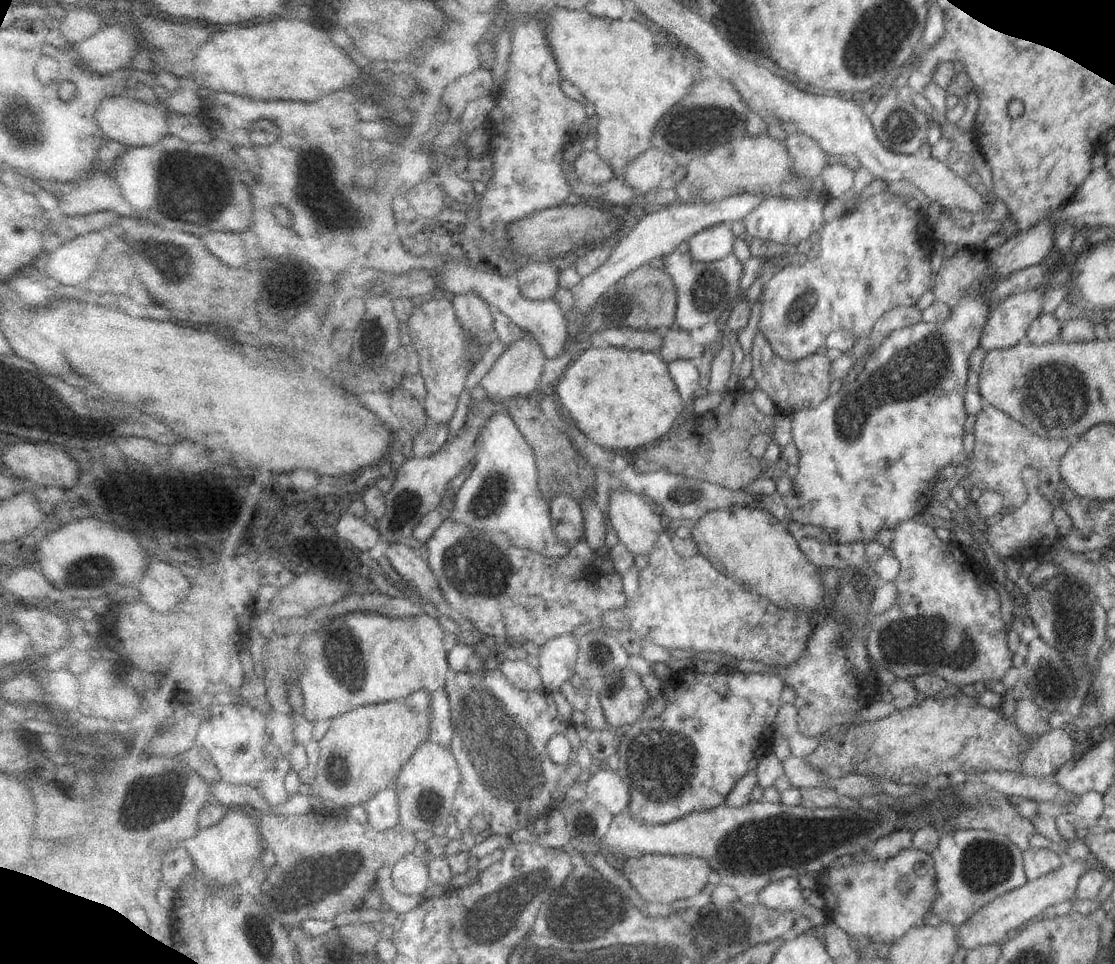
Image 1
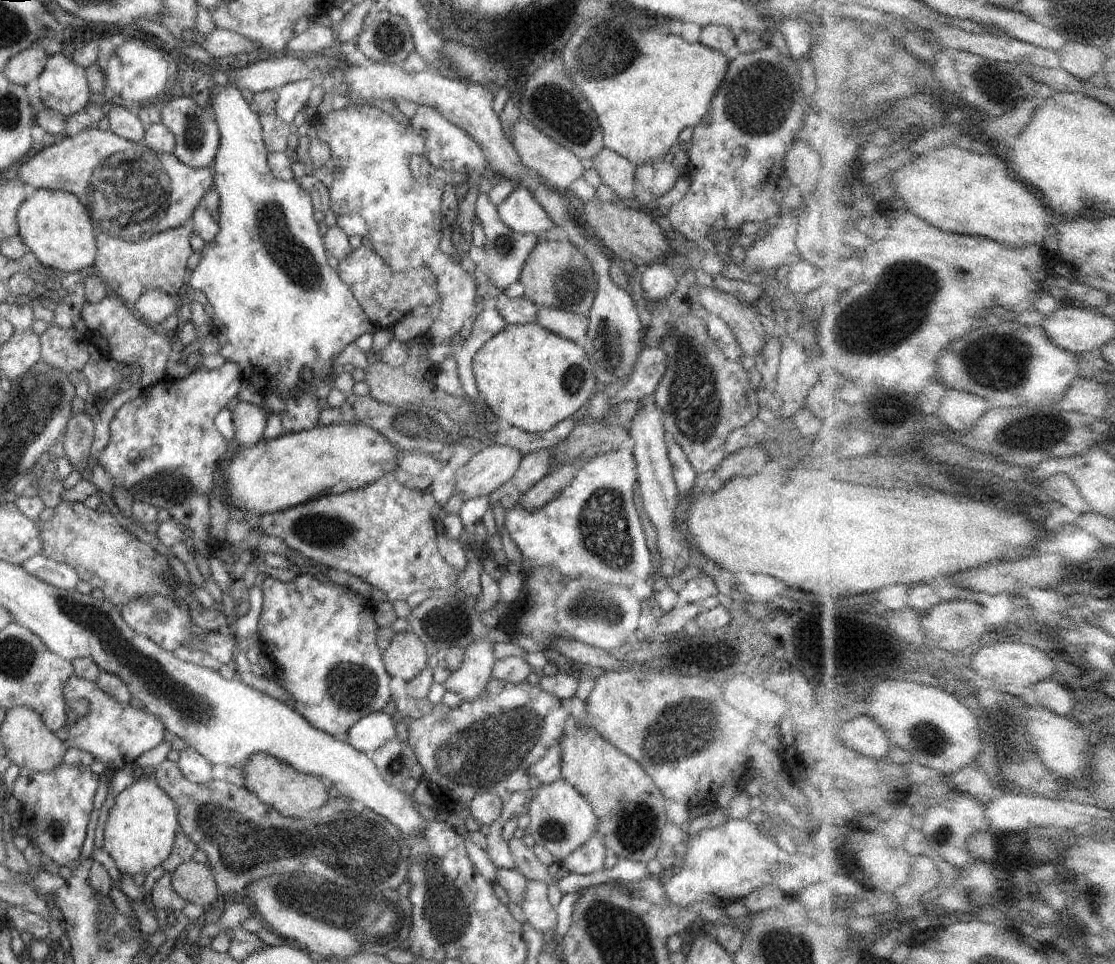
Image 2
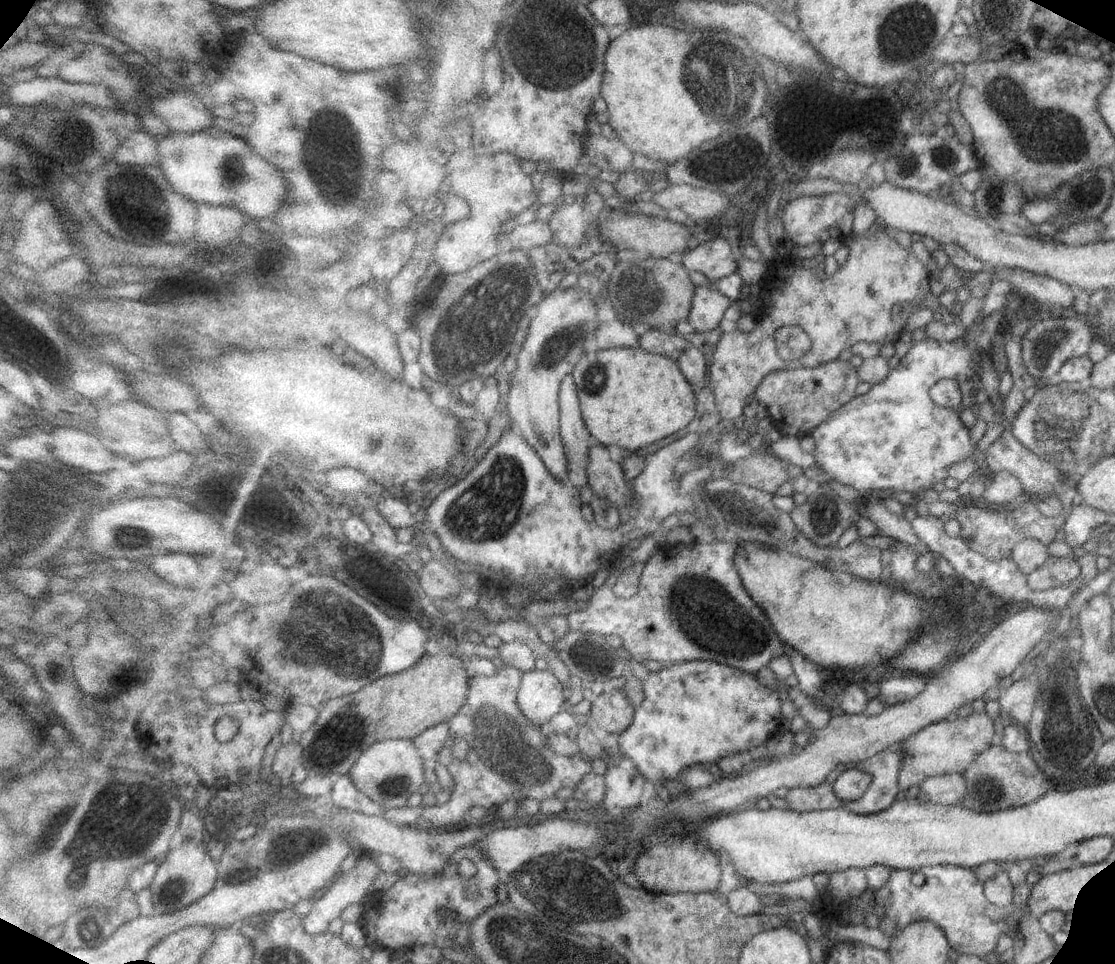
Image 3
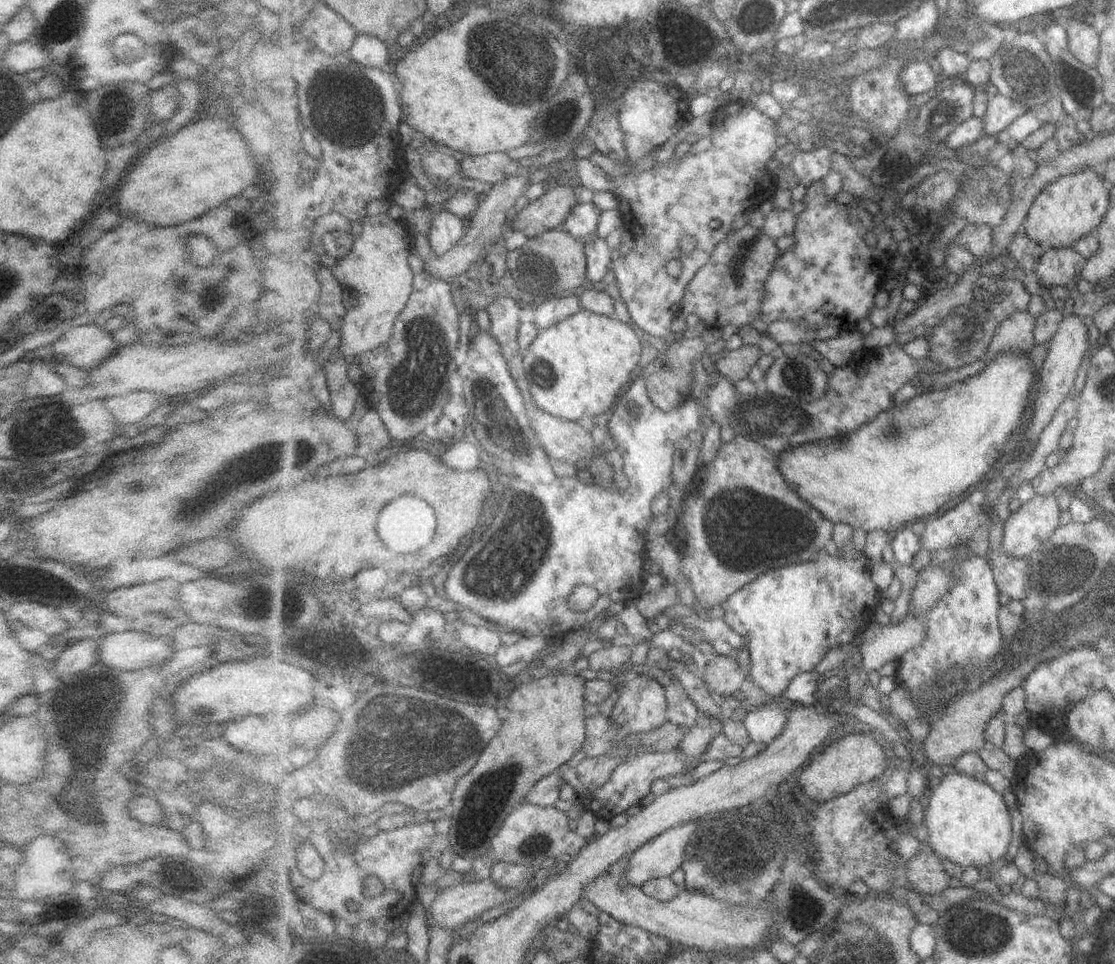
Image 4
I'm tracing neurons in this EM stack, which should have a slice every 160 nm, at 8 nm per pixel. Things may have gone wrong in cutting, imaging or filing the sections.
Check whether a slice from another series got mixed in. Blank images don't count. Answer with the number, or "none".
none

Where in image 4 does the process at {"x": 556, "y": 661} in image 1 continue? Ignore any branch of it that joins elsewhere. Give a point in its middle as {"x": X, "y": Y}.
{"x": 643, "y": 707}

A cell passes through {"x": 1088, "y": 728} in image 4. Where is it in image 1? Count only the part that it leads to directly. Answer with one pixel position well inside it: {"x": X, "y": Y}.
{"x": 928, "y": 949}

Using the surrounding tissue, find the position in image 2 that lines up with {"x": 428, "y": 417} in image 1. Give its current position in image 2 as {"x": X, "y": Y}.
{"x": 699, "y": 478}

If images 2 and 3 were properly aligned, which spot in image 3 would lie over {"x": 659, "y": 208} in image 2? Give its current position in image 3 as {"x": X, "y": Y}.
{"x": 595, "y": 189}

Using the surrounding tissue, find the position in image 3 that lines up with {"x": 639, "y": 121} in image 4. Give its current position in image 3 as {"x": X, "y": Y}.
{"x": 807, "y": 199}

